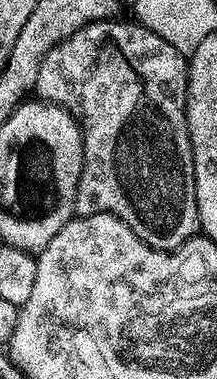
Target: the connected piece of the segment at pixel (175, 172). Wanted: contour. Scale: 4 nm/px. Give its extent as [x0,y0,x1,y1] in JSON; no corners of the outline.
[35,20,199,250]

